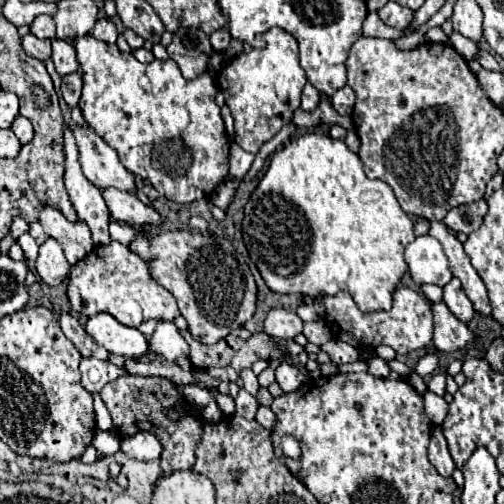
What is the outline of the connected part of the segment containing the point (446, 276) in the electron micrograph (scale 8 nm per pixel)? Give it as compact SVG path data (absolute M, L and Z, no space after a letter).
M418 236L406 246L406 264L416 284L446 286L452 280L442 244L432 236Z

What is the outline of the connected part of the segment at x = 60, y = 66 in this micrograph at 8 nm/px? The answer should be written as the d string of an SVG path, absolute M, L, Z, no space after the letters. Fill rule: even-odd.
M52 40L52 60L56 66L56 72L60 76L72 74L78 70L78 60L76 60L76 50L68 40Z

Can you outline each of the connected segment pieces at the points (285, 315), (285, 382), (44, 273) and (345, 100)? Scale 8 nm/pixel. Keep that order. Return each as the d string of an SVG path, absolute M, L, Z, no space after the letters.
M274 308L264 320L264 332L270 336L292 340L296 334L302 332L302 320L290 310Z
M284 362L284 364L280 364L280 366L276 368L276 382L280 384L282 392L290 394L290 392L296 392L296 390L302 386L304 376L302 376L302 372L296 370L292 364L286 364L286 362Z
M48 238L40 246L40 254L36 258L36 270L48 286L58 286L68 276L70 266L62 254L62 248L54 238Z
M350 86L340 88L334 96L332 96L332 106L338 114L350 114L354 110L354 102L356 102L356 94Z

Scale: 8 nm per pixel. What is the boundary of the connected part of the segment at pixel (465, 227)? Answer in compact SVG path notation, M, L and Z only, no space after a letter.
M484 196L484 200L476 200L472 204L456 206L454 210L450 210L444 218L444 224L454 232L472 234L474 230L480 228L486 212L488 212L488 198Z

